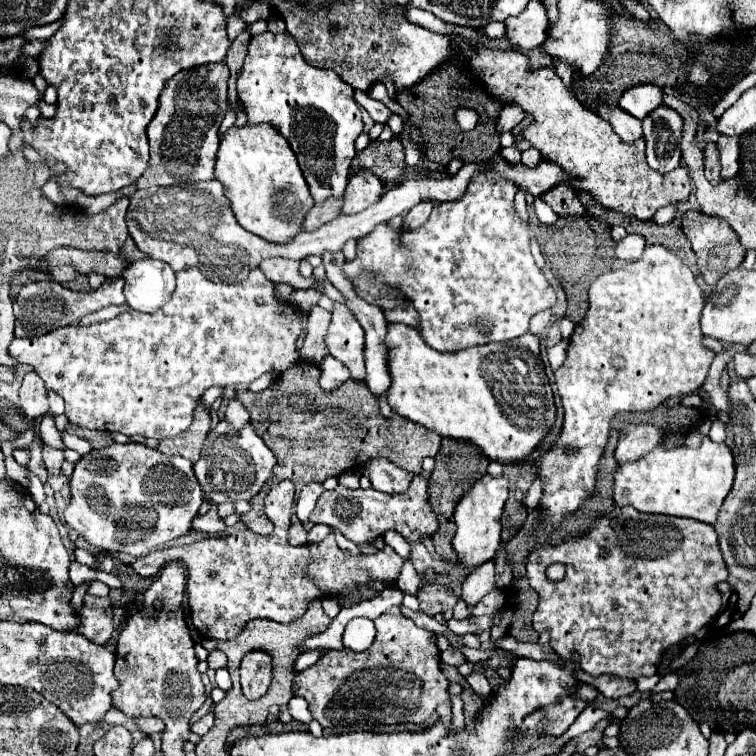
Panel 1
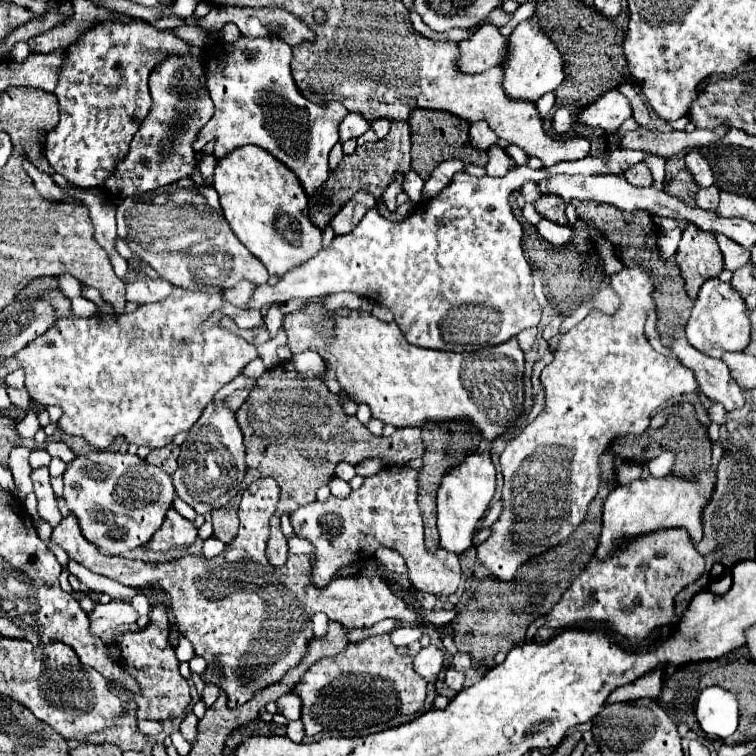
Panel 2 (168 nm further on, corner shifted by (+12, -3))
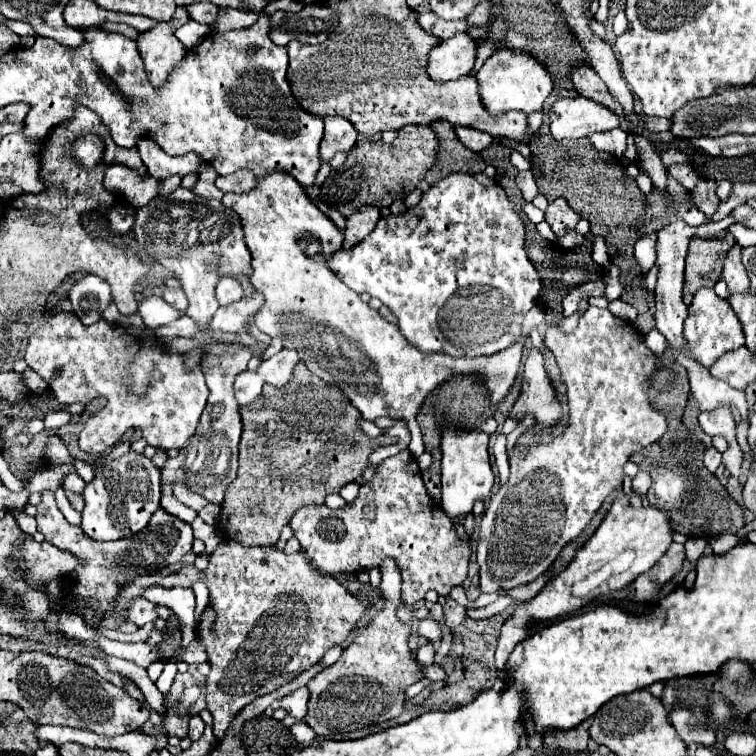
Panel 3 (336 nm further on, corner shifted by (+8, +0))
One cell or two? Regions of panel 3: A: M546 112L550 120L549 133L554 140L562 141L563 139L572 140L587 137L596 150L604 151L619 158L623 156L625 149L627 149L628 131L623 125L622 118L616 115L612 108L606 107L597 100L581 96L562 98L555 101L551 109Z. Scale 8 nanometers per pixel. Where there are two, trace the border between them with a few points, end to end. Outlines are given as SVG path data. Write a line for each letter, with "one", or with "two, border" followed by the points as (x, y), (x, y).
A: two, border (622, 125), (604, 131), (586, 136)

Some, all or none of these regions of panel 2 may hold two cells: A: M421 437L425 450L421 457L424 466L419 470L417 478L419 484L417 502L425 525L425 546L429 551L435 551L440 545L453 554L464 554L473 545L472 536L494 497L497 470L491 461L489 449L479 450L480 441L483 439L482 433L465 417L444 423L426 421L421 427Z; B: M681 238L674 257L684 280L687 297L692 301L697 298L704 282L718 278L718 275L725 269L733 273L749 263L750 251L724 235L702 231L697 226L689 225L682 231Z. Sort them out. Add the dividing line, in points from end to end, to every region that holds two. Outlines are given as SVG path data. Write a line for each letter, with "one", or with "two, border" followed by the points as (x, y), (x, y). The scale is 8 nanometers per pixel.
A: two, border (478, 450), (473, 451), (454, 465), (441, 478), (437, 487), (435, 504), (439, 544)
B: two, border (715, 234), (721, 251), (725, 268)

